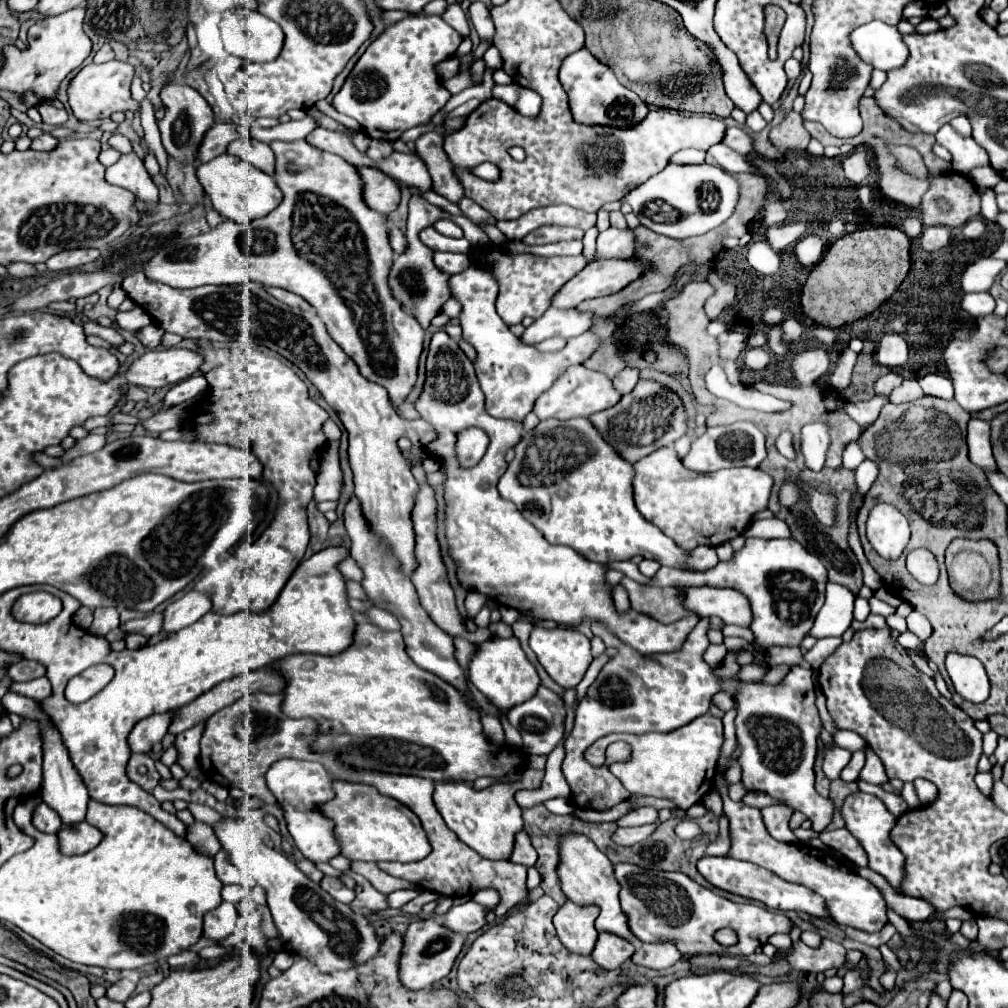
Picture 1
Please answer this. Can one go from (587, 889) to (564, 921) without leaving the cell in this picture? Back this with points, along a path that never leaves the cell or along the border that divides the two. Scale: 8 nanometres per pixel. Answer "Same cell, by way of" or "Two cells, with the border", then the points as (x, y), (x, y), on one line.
Two cells, with the border (567, 899), (577, 905), (597, 905), (599, 916), (596, 918), (595, 927), (599, 933)

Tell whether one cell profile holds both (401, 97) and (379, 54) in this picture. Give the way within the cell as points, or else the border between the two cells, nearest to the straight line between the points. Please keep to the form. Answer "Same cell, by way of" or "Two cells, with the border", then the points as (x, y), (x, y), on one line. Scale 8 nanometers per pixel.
Same cell, by way of (390, 75)

